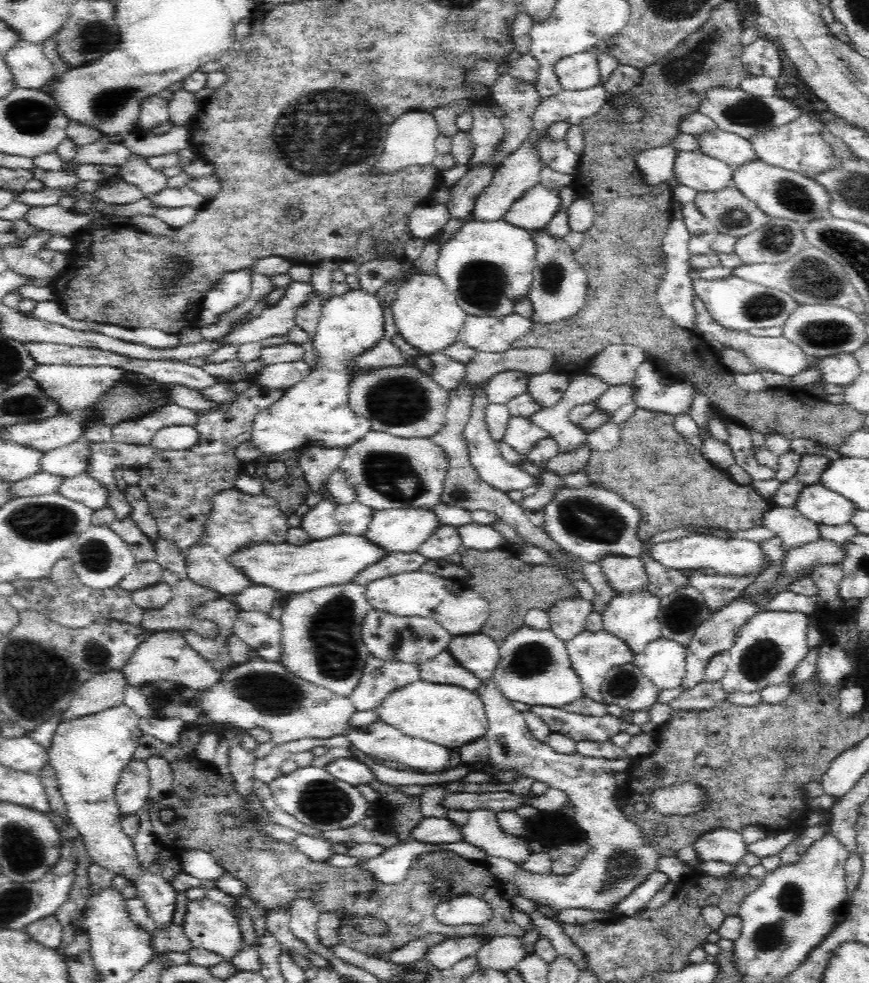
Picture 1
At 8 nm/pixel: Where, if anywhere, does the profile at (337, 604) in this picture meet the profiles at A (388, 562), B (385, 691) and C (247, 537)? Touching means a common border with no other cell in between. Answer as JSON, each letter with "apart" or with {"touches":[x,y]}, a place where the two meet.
{"A":{"touches":[357,584]},"B":{"touches":[361,676]},"C":"apart"}

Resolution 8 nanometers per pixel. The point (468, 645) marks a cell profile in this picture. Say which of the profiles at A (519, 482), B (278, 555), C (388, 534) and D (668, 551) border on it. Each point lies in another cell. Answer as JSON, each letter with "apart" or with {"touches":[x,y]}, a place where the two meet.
{"A":"apart","B":"apart","C":"apart","D":"apart"}

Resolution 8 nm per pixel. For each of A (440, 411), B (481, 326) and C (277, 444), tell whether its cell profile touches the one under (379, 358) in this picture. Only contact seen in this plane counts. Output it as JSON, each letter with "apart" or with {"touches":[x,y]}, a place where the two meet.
{"A":{"touches":[380,366]},"B":"apart","C":{"touches":[361,355]}}

